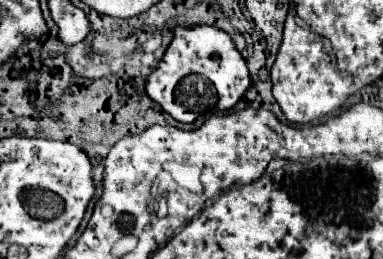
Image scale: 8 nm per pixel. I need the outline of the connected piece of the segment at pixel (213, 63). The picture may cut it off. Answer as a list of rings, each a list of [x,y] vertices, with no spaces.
[[[215,26],[175,28],[175,36],[153,74],[147,78],[147,94],[175,120],[193,124],[201,114],[233,108],[251,86],[245,58],[227,32]]]

